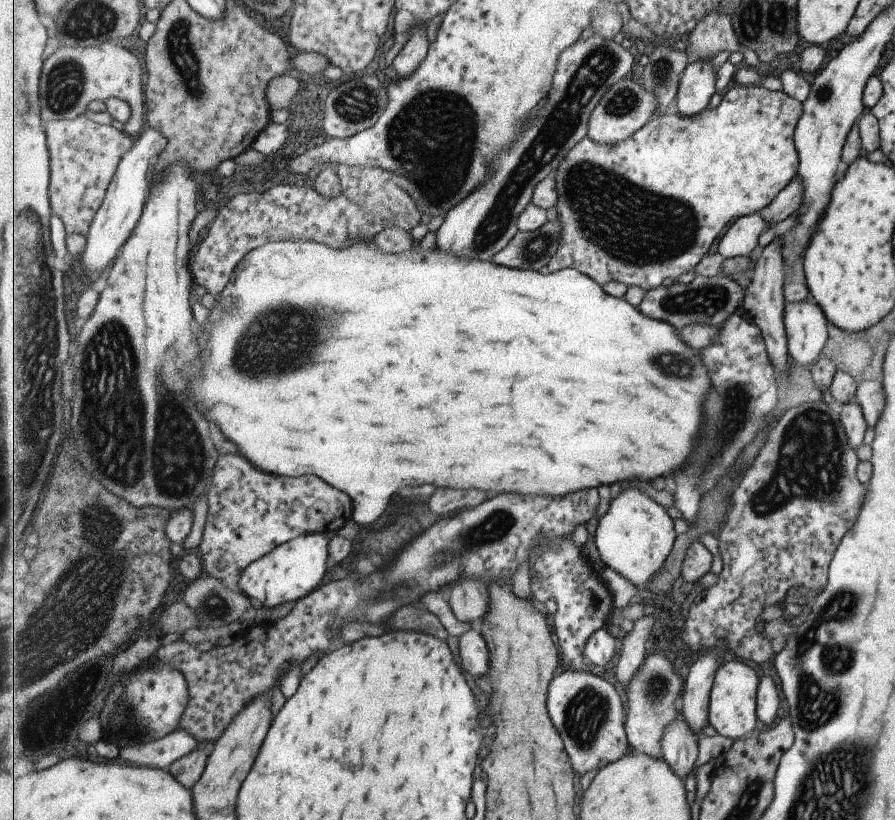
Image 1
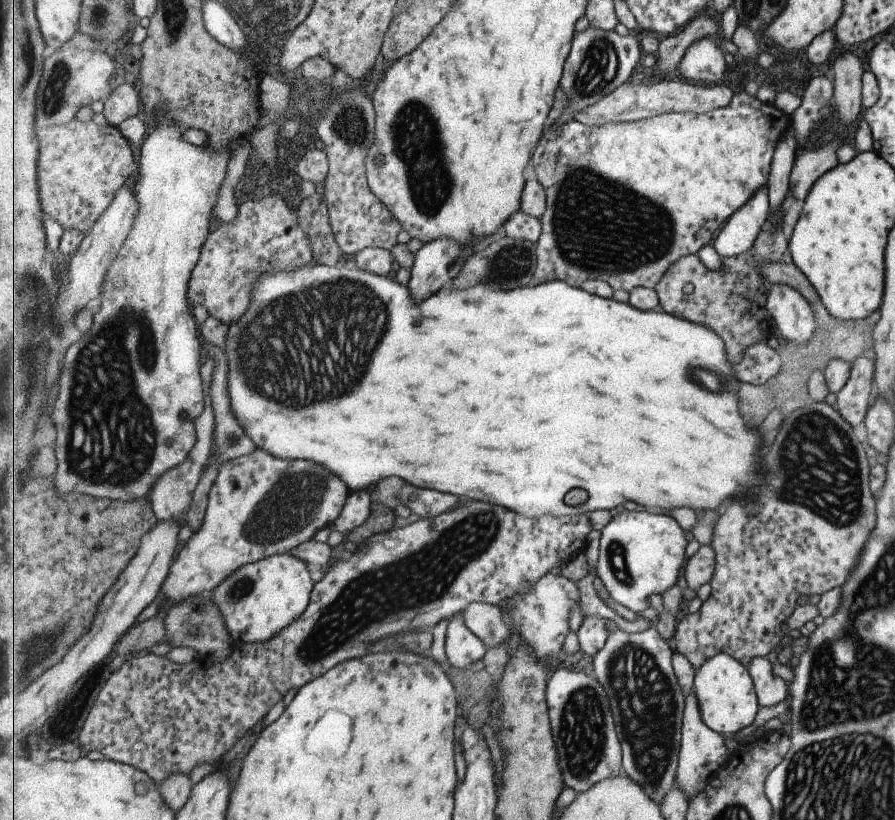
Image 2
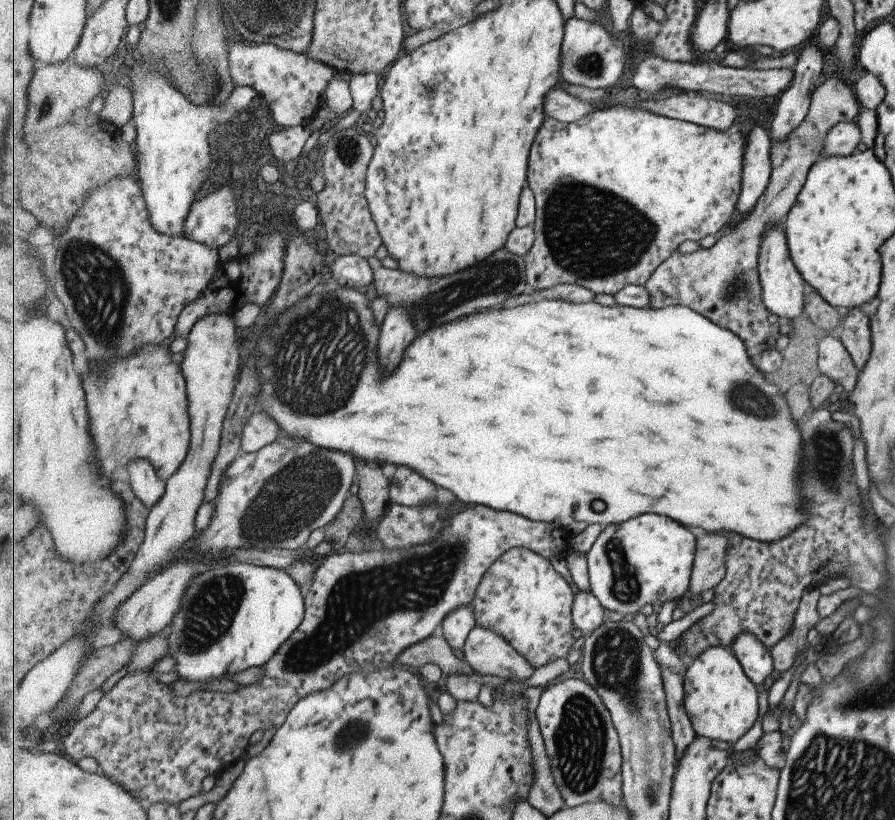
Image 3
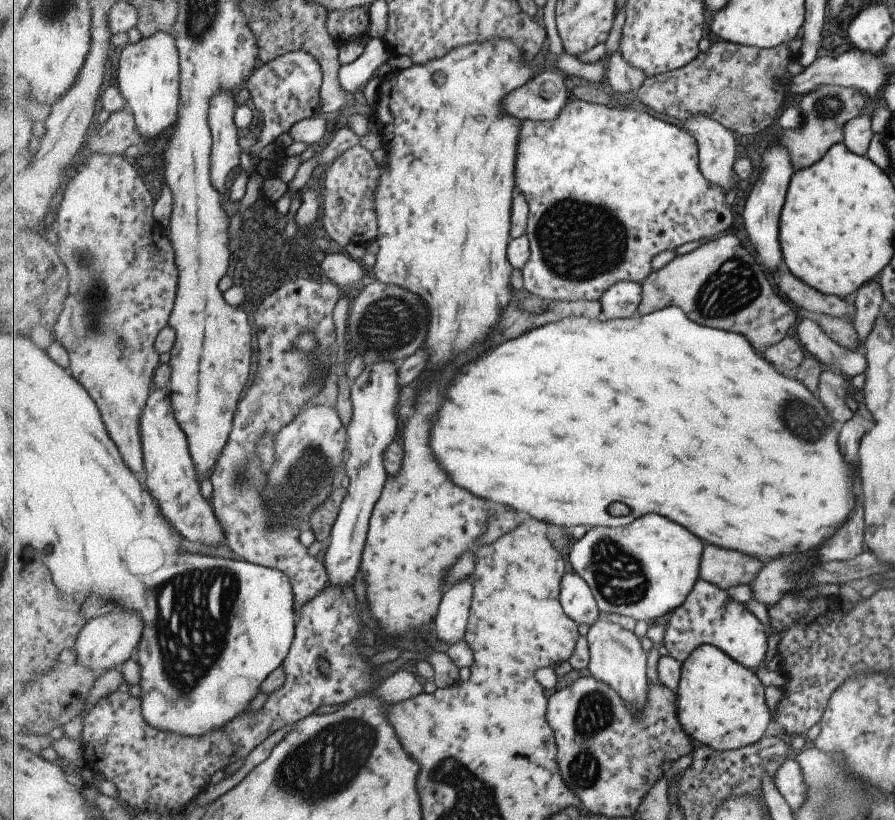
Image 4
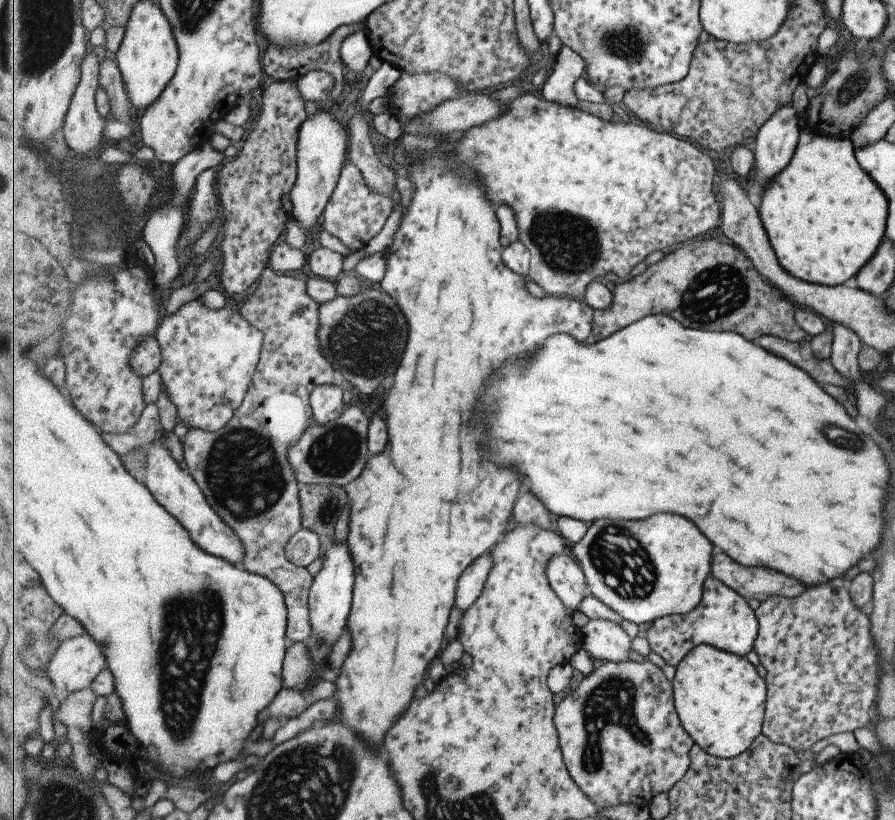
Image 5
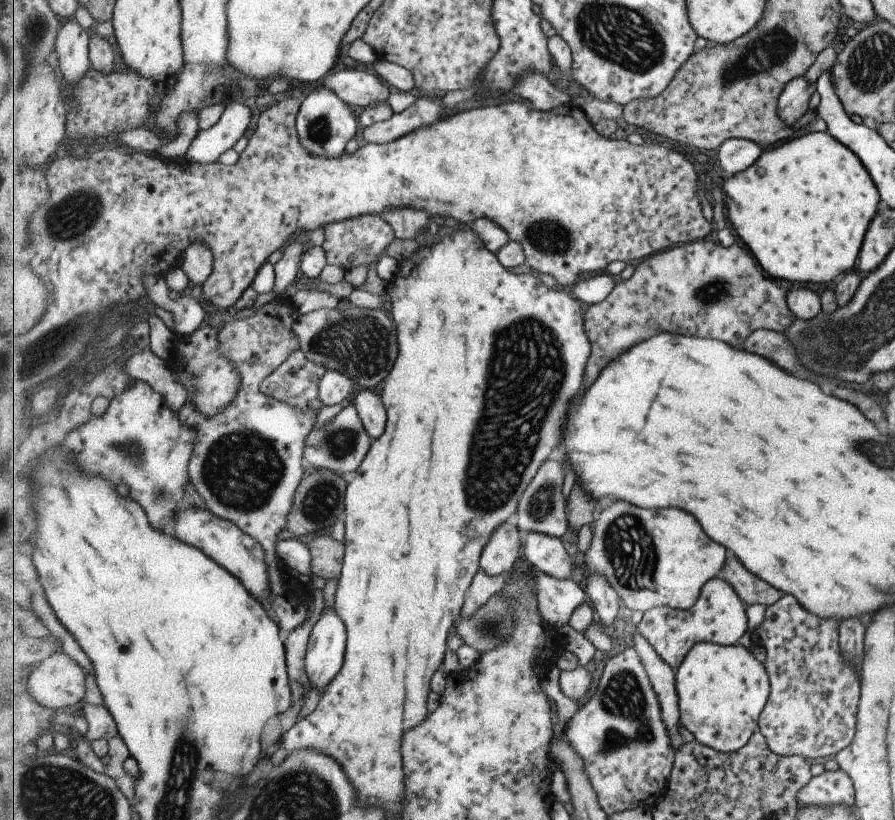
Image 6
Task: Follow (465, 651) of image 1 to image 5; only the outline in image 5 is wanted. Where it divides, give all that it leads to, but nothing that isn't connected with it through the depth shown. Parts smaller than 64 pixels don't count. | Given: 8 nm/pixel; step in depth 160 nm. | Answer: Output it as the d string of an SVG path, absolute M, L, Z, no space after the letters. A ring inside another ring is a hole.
M487 551L481 555L463 574L463 580L459 582L459 598L457 606L466 610L481 596L491 571L495 566L494 554Z

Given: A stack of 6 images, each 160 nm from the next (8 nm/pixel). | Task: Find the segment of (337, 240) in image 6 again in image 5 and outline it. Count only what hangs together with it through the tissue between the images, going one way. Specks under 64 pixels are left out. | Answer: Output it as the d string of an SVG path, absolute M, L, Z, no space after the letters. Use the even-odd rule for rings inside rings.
M347 162L338 187L322 214L324 216L323 226L351 252L357 252L357 250L364 249L371 242L371 238L375 238L383 230L391 212L393 212L393 202L391 202L390 197L375 193L374 189L366 184L362 169L355 163Z

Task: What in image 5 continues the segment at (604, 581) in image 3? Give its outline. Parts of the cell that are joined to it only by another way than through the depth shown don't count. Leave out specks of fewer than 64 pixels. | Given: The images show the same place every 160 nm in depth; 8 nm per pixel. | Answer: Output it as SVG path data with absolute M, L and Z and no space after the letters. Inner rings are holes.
M657 514L657 516L651 516L649 520L619 520L619 522L615 522L615 524L613 524L613 520L596 520L590 525L585 538L580 540L573 547L576 560L582 565L583 572L588 580L587 583L590 592L609 606L609 608L619 613L623 619L632 621L637 625L639 624L639 626L641 626L641 624L649 624L649 622L653 622L655 619L669 615L689 614L701 604L706 588L706 580L712 576L712 564L714 562L713 550L715 550L715 548L713 548L711 540L709 540L707 536L703 538L703 532L697 528L697 524L691 522L691 520L685 518L685 516L679 516L679 514ZM623 534L629 534L629 536L631 536L631 538L629 538L629 544L627 538L623 537ZM633 540L639 542L639 548L633 544Z

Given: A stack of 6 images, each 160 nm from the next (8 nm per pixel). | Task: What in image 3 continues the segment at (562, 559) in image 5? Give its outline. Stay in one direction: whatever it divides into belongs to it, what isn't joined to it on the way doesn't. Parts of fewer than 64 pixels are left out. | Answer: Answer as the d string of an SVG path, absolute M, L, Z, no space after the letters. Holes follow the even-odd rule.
M579 591L575 596L574 624L579 631L593 634L605 624L609 616L593 594Z

